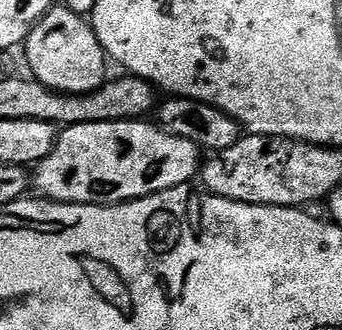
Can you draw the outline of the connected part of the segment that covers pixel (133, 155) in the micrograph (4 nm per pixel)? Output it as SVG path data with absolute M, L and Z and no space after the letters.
M122 120L119 122L88 122L87 124L75 124L66 126L58 133L57 143L53 146L53 151L43 161L36 163L31 174L31 186L40 197L50 202L66 202L67 204L79 204L80 206L120 206L122 202L134 202L137 198L146 198L152 194L158 194L164 190L170 190L176 186L189 186L198 177L203 165L203 151L191 140L180 138L174 134L169 134L160 125L149 120Z

